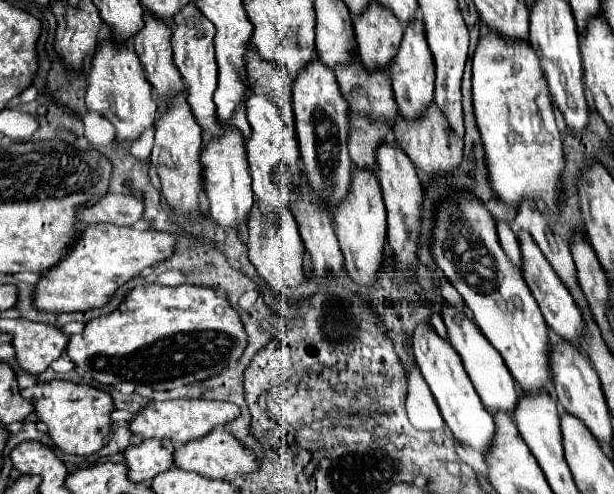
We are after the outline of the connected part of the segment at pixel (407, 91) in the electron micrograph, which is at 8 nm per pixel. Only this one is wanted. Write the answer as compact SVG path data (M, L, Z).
M418 19L404 29L400 51L390 65L390 81L392 81L392 89L394 89L402 117L408 121L420 119L434 99L434 63L432 63L432 53L424 39L422 21Z

